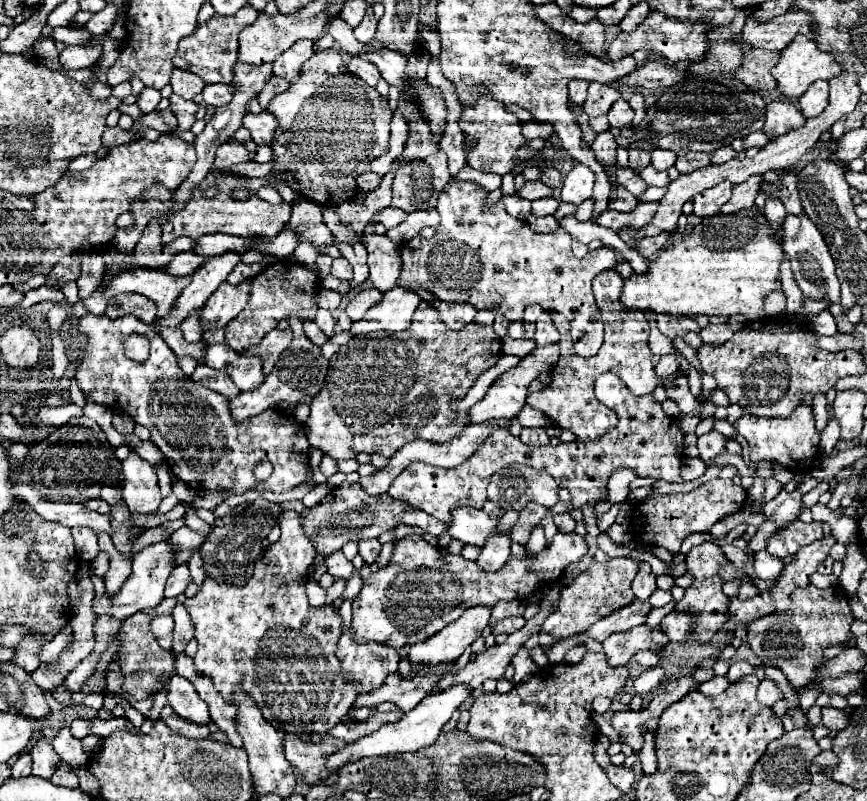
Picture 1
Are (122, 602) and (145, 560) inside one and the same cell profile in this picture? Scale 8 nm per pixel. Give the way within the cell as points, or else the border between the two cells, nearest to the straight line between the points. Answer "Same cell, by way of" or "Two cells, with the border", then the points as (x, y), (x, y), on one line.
Same cell, by way of (143, 585)

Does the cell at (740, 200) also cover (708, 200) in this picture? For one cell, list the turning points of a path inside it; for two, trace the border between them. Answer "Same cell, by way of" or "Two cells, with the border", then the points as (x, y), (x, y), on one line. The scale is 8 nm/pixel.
Two cells, with the border (721, 213), (722, 206), (724, 206), (724, 204), (727, 204), (731, 200), (733, 185)

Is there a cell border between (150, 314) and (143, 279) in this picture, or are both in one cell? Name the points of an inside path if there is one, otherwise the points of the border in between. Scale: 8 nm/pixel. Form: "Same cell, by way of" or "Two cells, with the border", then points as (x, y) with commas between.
Two cells, with the border (105, 315), (107, 303), (112, 298), (123, 293), (138, 293), (153, 300), (157, 306), (157, 315)

